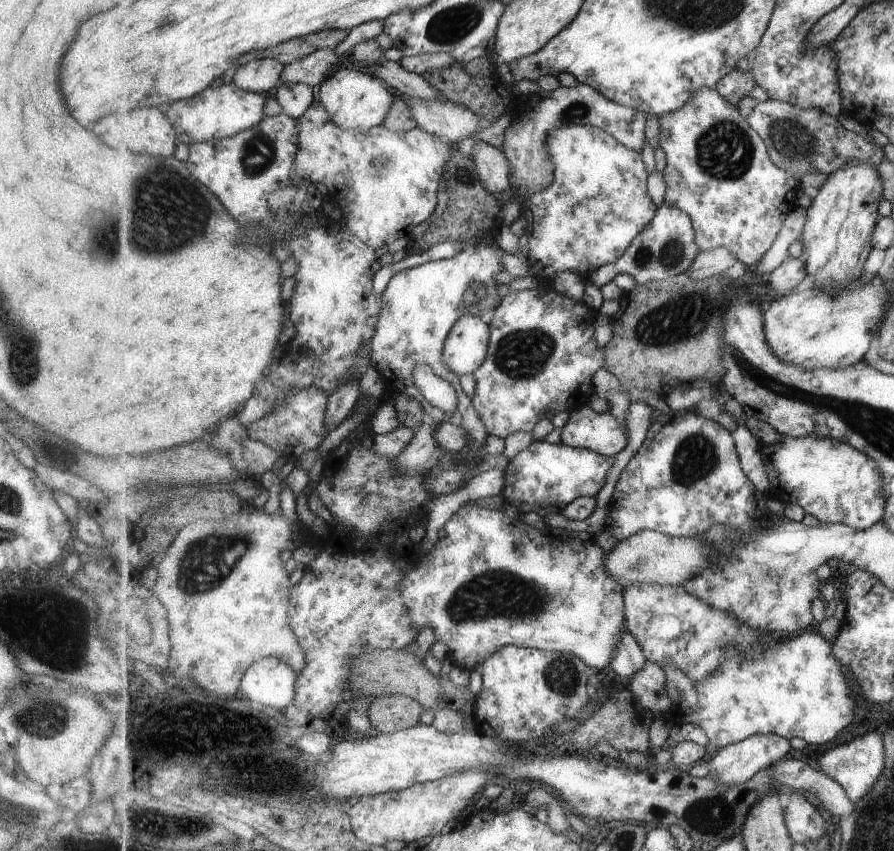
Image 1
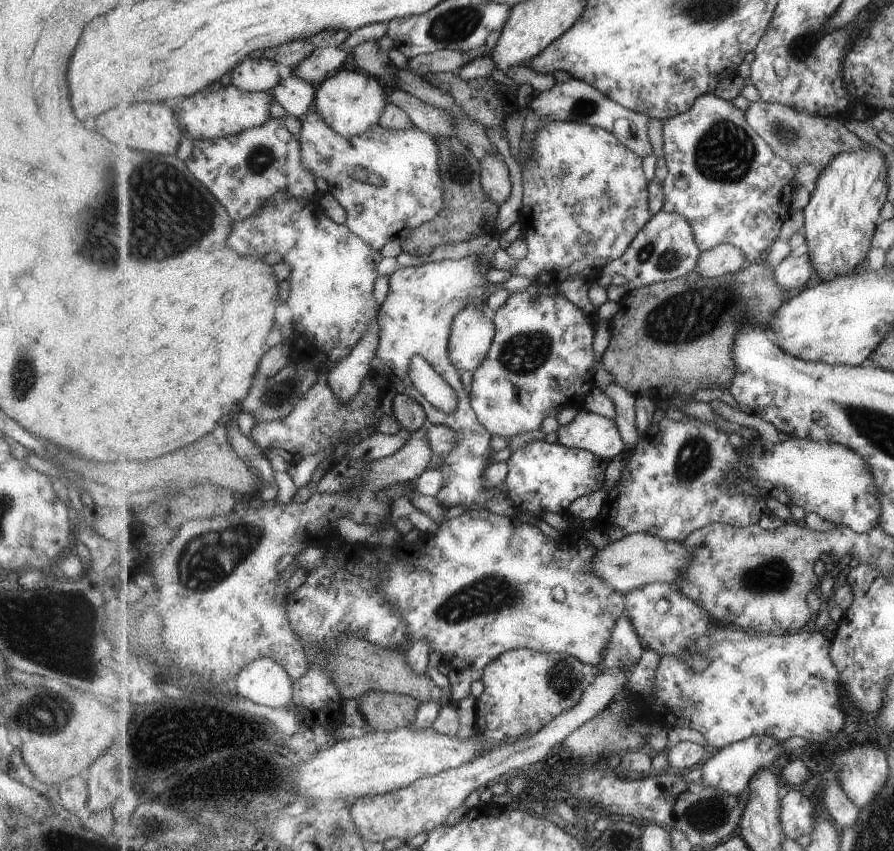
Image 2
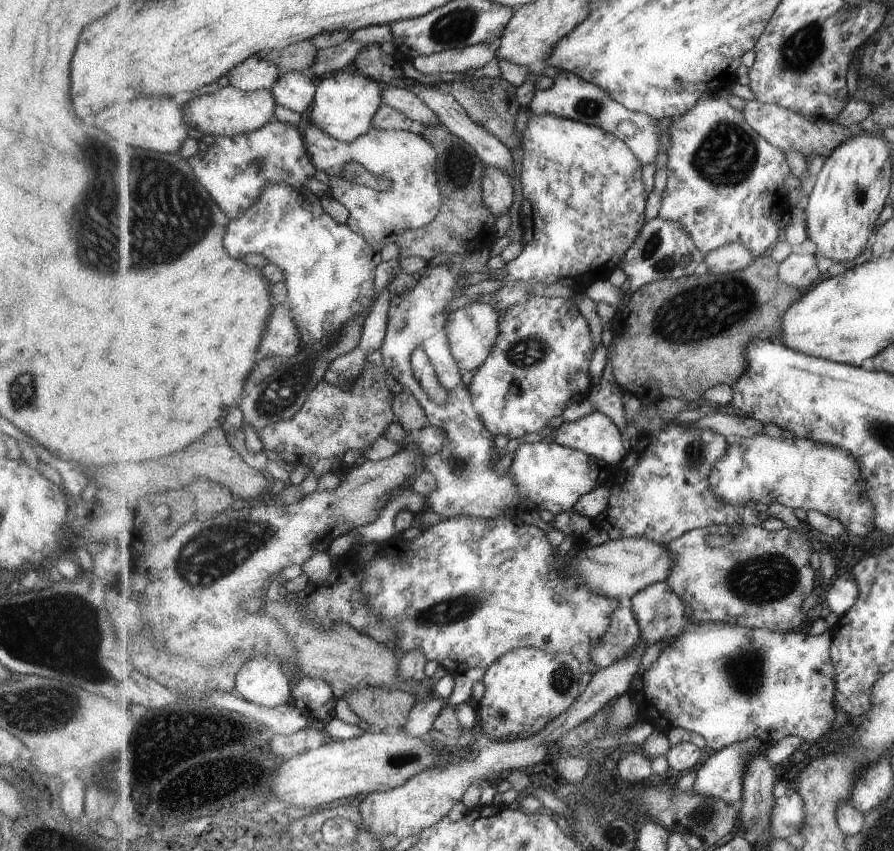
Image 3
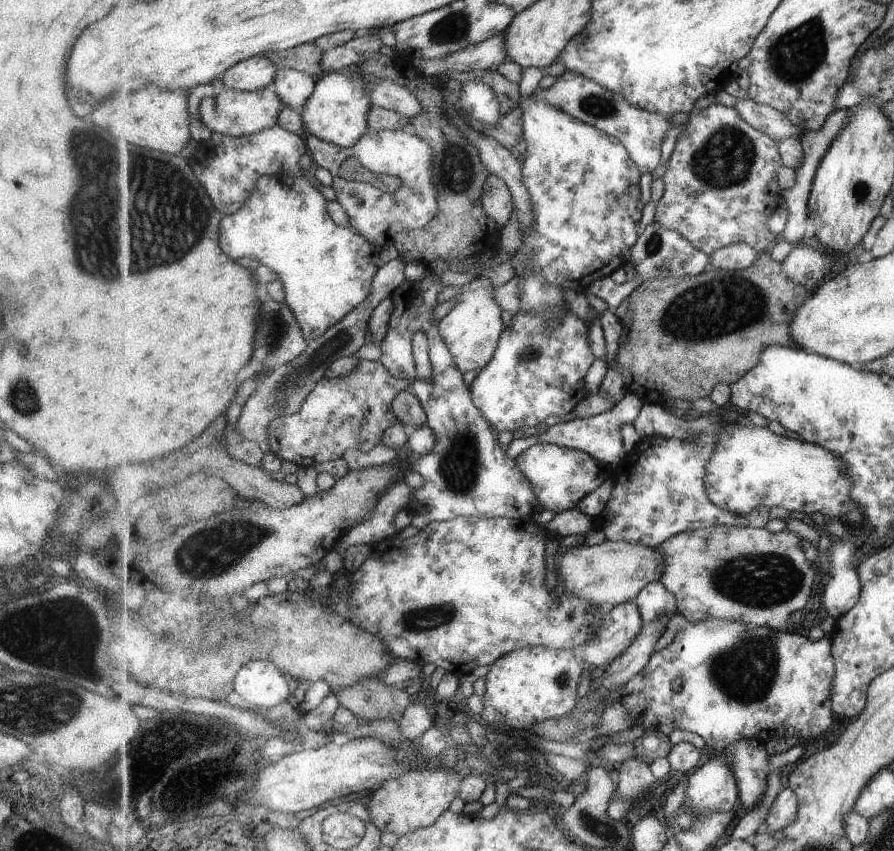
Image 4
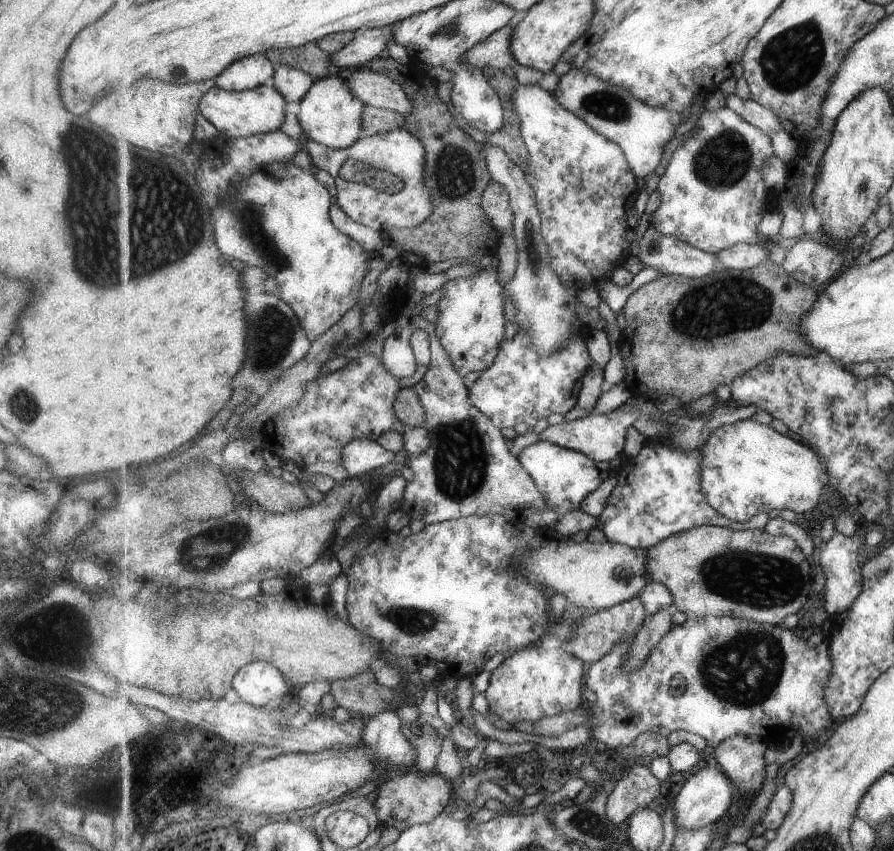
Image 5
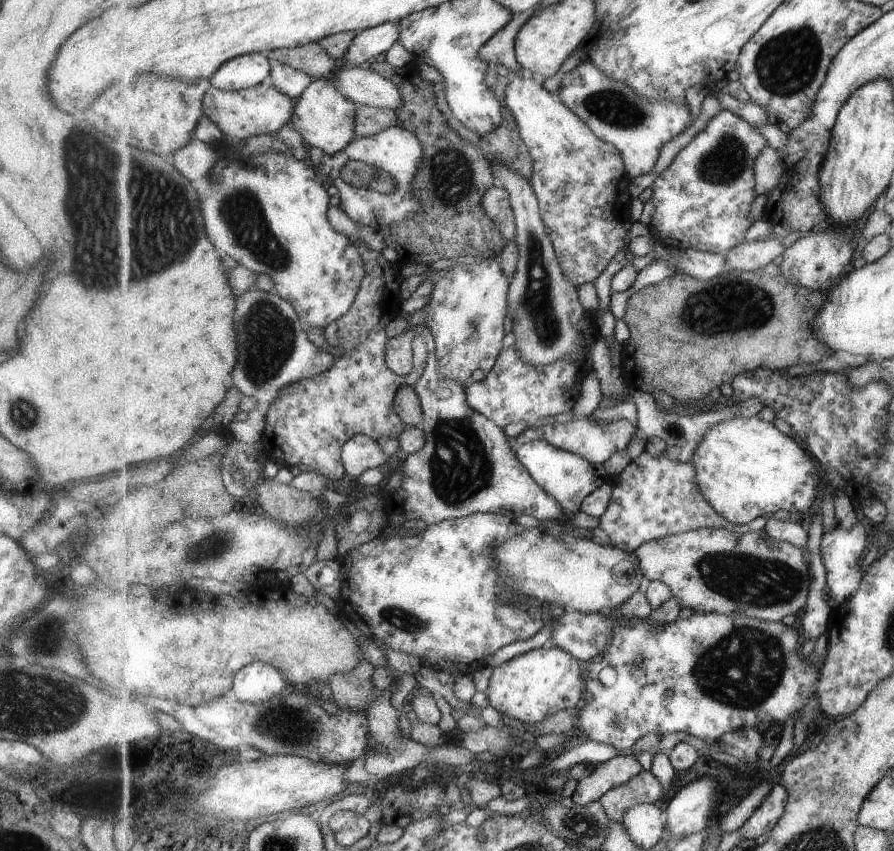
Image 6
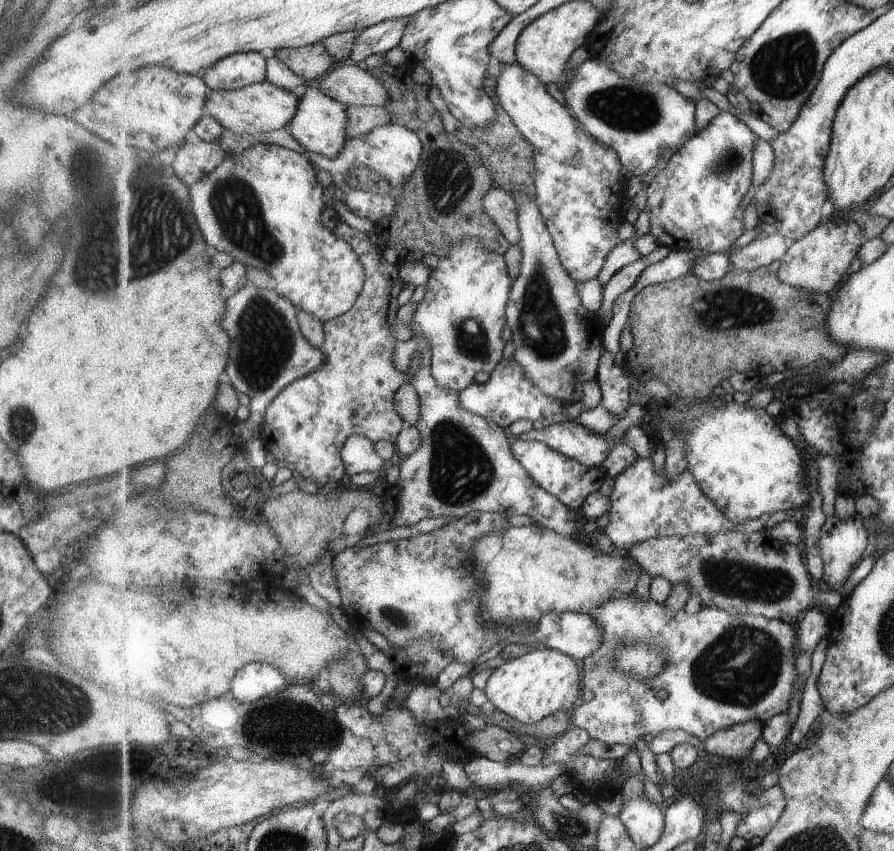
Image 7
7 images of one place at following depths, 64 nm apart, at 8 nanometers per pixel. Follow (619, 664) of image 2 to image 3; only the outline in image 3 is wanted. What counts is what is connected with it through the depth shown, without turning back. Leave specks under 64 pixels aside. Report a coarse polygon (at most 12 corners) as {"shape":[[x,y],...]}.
{"shape":[[625,602],[589,658],[604,669],[641,642],[640,622]]}

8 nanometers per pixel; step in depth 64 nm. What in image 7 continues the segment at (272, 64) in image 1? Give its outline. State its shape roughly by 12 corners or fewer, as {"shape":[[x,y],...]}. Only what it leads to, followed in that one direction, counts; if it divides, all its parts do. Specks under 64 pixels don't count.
{"shape":[[266,53],[221,58],[204,71],[211,92],[268,78]]}

